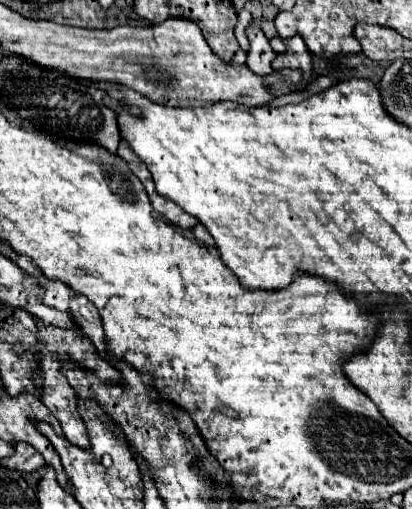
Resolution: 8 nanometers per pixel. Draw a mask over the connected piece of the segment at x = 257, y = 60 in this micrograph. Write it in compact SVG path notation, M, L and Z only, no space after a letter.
M250 25L248 27L248 39L250 39L250 51L248 51L246 65L250 67L250 71L258 71L258 75L262 75L262 77L270 75L272 73L270 63L274 61L276 53L272 51L262 29L256 25Z

